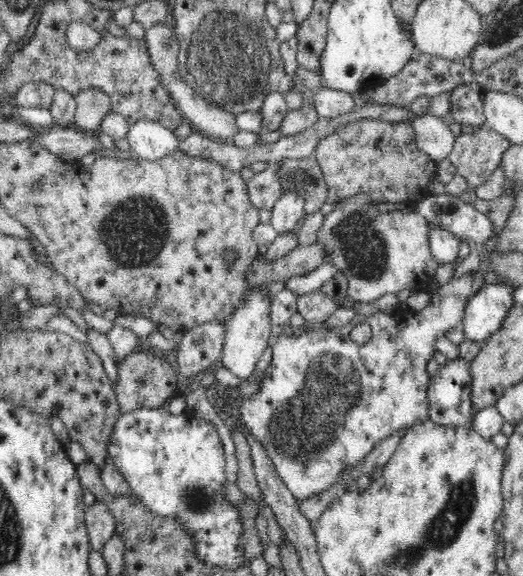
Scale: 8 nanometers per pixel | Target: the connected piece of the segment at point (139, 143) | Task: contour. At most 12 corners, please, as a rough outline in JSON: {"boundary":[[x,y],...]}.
{"boundary":[[148,119],[125,136],[135,157],[157,161],[177,150],[169,128]]}

